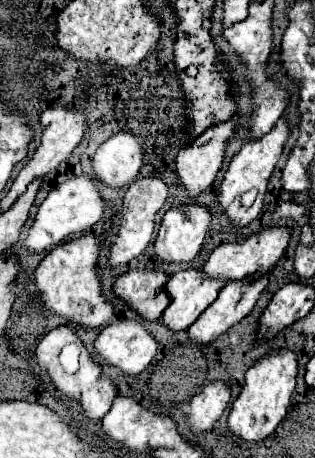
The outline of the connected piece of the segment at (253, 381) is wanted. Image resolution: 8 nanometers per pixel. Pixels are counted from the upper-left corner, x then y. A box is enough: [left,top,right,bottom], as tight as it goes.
[228,348,298,442]

